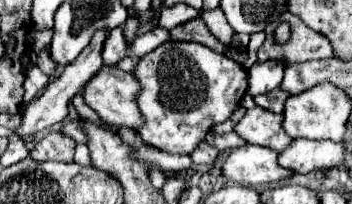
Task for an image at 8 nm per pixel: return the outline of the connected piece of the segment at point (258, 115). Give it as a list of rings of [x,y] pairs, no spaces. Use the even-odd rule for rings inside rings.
[[[259,106],[247,110],[247,114],[235,126],[235,132],[249,144],[267,146],[277,152],[283,152],[293,142],[293,138],[289,138],[283,130],[283,118]]]

